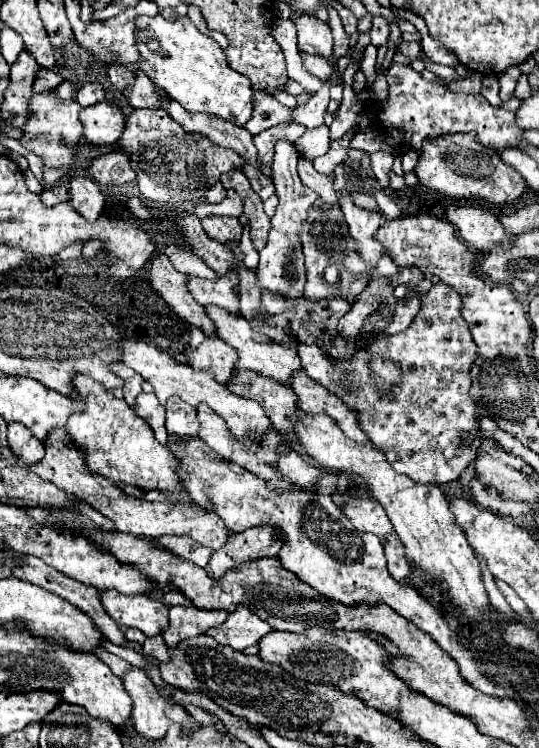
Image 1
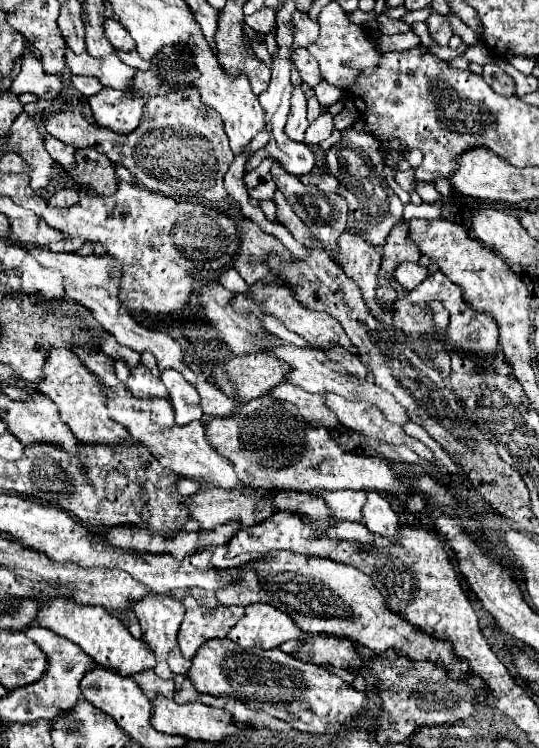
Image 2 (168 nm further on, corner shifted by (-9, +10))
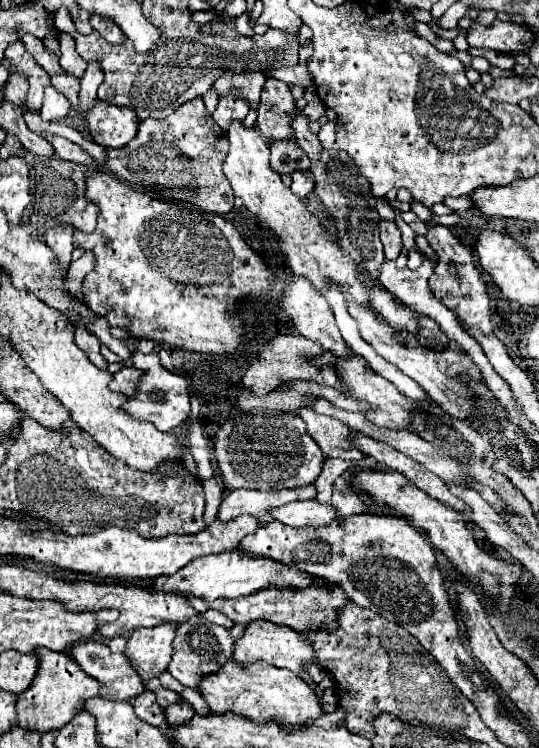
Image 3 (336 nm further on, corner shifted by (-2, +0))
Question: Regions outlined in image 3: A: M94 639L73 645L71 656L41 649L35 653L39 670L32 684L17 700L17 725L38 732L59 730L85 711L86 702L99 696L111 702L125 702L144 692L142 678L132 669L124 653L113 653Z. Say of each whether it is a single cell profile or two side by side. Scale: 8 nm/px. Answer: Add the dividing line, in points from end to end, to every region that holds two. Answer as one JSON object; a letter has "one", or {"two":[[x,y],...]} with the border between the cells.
{"A":{"two":[[71,656],[98,682],[99,695]]}}

